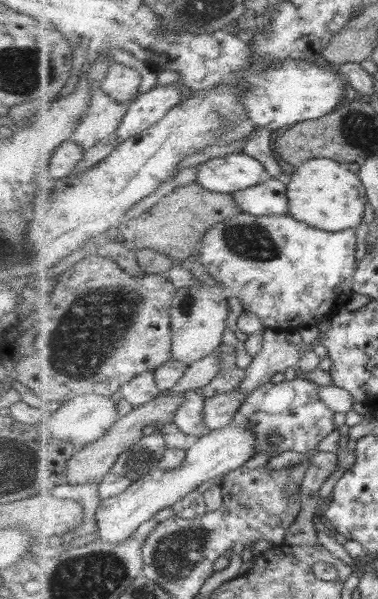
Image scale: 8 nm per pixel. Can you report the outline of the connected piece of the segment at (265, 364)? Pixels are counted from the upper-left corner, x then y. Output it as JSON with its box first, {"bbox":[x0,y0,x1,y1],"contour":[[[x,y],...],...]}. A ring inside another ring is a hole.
{"bbox":[237,328,314,395],"contour":[[[265,328],[262,334],[264,337],[262,349],[245,368],[246,375],[237,386],[243,388],[242,392],[249,395],[262,384],[268,383],[273,374],[297,367],[301,358],[307,352],[312,352],[311,347],[314,345],[311,343],[306,348],[307,345],[302,343],[291,344],[285,338],[285,332],[277,329]]]}

